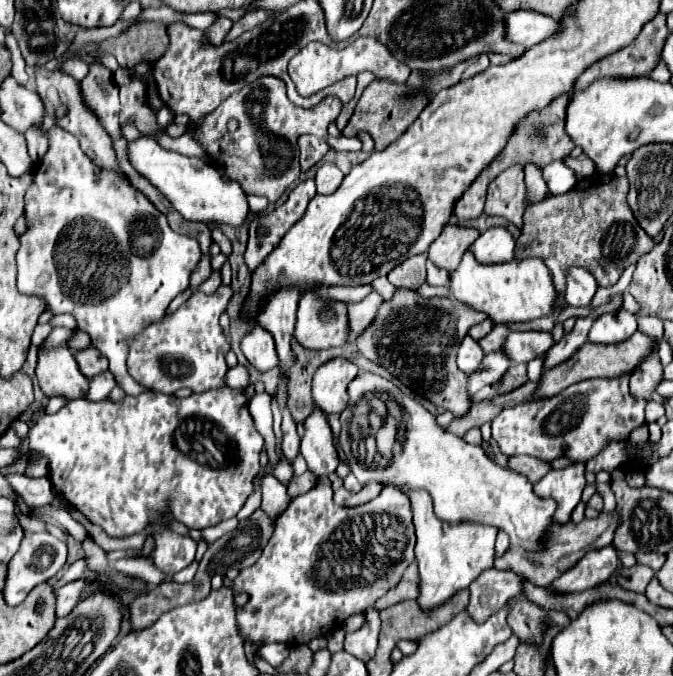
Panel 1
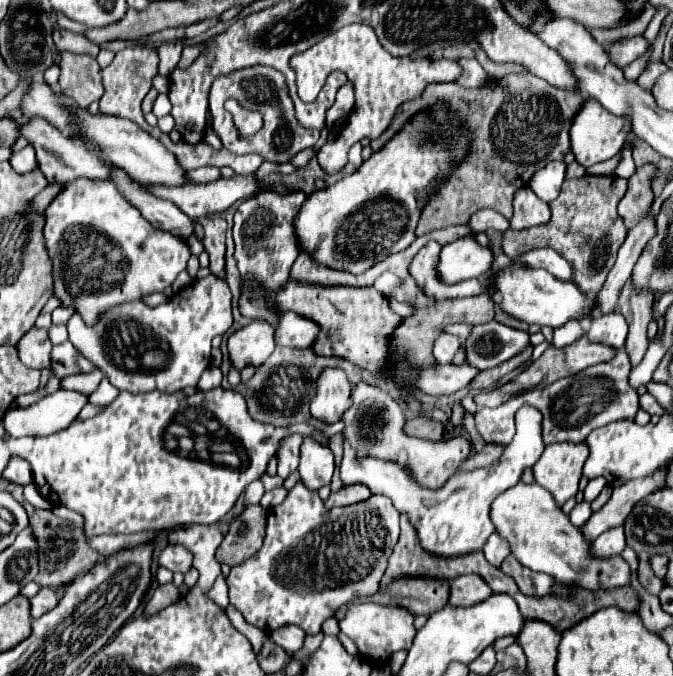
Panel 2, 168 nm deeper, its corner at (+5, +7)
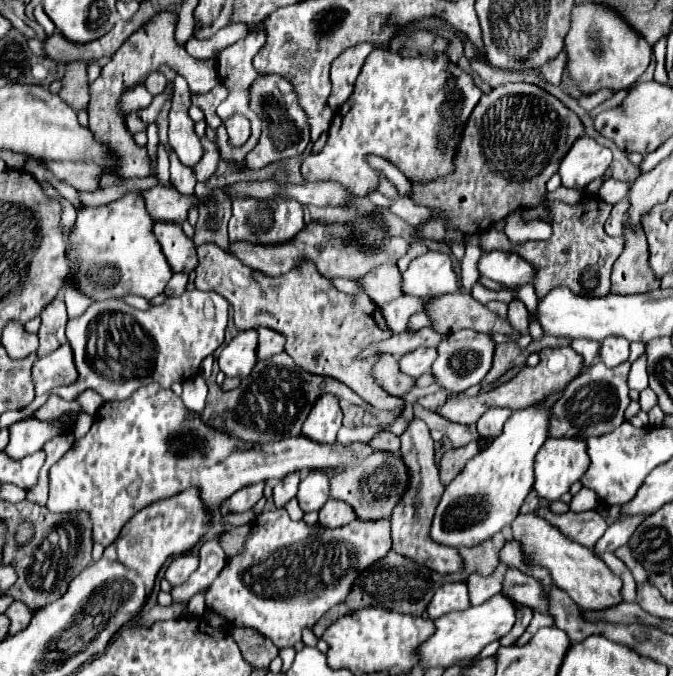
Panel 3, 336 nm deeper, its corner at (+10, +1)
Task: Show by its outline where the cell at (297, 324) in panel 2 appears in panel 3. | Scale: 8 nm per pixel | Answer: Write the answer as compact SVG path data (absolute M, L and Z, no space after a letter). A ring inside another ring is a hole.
M258 327L258 359L272 357L274 353L284 351L284 337L280 333L274 333L272 329Z

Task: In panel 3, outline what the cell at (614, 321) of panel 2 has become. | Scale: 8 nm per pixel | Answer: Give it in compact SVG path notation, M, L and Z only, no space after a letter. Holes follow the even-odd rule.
M608 337L602 341L600 359L606 367L616 367L628 361L628 355L630 355L630 343L626 343L624 337Z

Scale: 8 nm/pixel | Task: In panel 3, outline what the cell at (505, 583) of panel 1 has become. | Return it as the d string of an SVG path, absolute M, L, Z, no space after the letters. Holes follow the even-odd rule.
M444 583L436 595L432 597L426 613L430 619L438 619L448 611L464 611L468 609L468 587L466 583Z

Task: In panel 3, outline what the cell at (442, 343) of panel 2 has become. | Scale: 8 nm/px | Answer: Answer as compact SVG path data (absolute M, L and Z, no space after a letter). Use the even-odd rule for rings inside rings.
M418 347L416 351L410 351L406 353L398 365L400 365L400 371L404 375L410 375L410 377L420 377L424 373L430 371L430 365L434 363L436 359L436 349L428 349L428 347Z

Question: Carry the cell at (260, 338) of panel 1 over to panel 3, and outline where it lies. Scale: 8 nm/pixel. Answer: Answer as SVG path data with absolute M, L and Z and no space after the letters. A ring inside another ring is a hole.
M254 329L240 331L220 353L218 365L226 377L248 377L256 363L258 335Z

